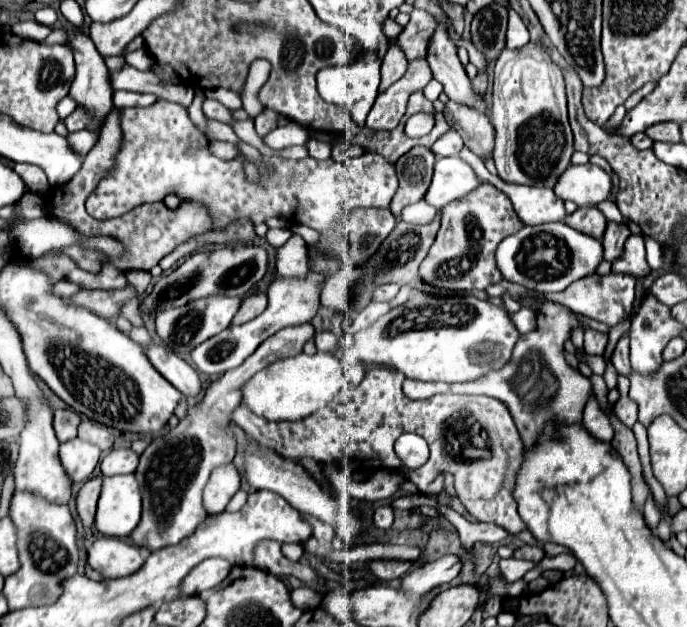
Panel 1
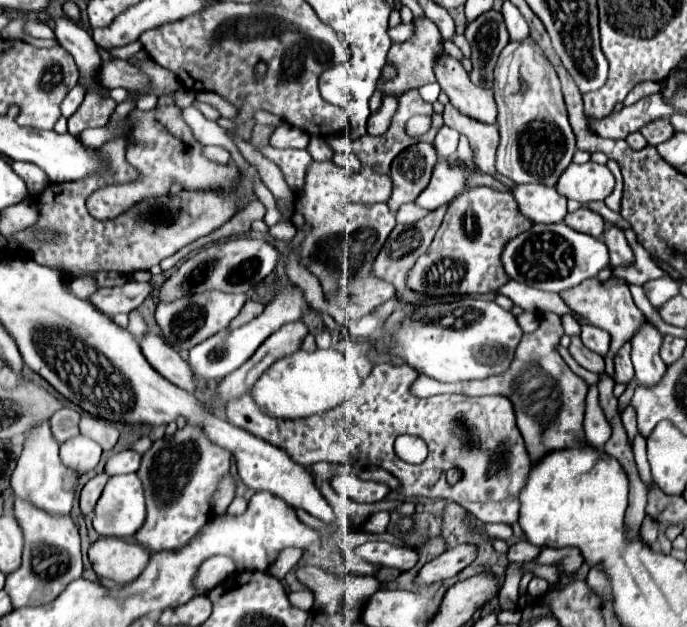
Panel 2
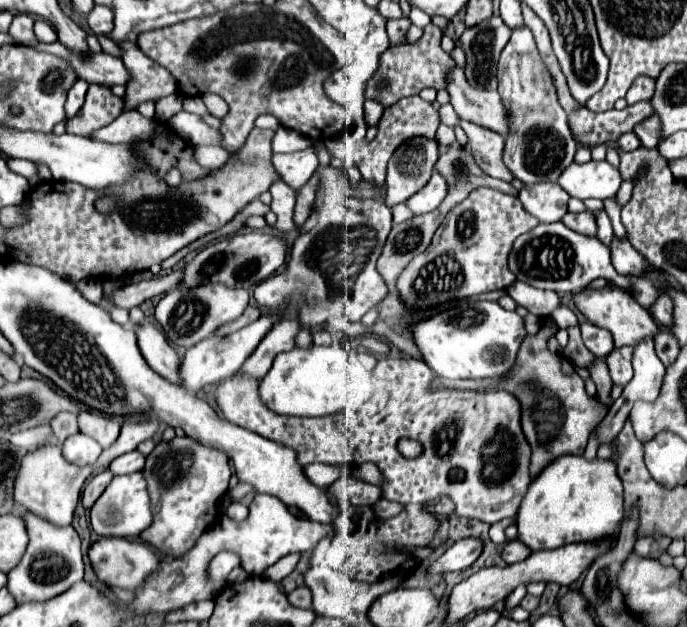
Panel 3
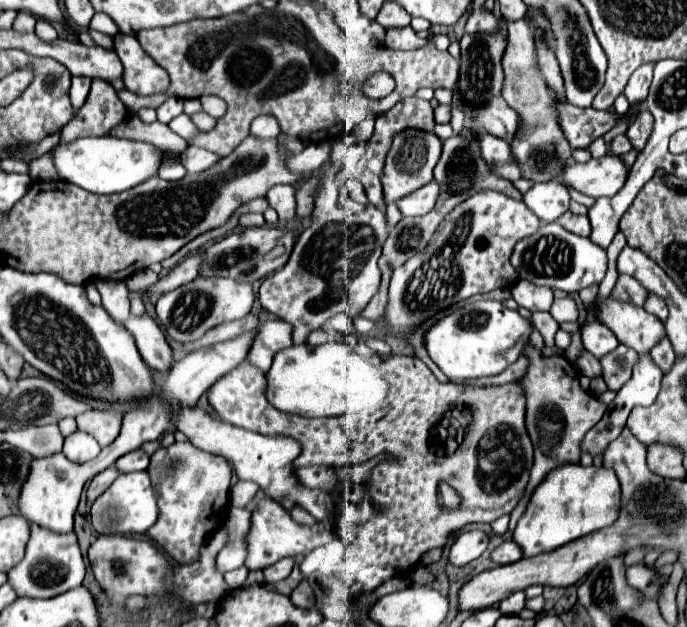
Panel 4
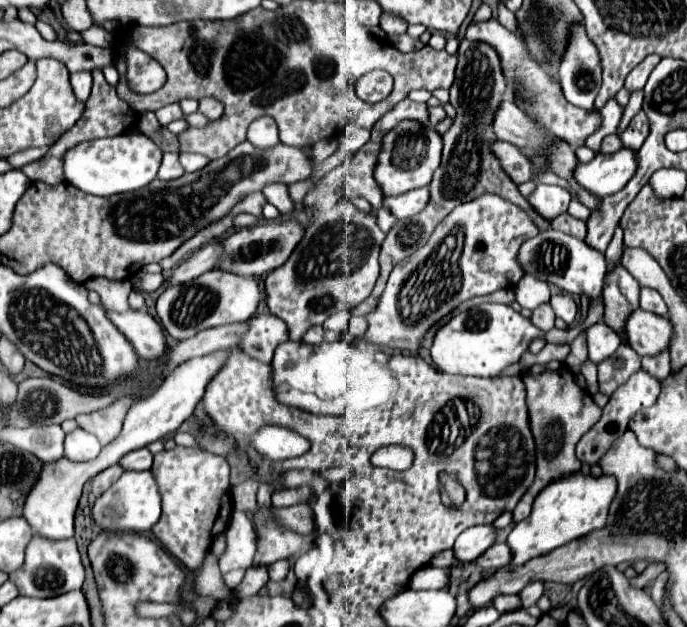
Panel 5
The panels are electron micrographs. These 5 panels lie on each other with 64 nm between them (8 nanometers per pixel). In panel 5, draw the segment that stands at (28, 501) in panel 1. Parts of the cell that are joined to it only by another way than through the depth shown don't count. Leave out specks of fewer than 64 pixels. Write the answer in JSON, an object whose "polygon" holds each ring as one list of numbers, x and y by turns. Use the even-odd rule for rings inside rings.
{"polygon":[[34,536,26,548,26,562,20,570,10,574,10,580,18,586,22,596,32,598,52,598,72,590,80,590,84,582,84,566,80,562,80,552,76,548,76,540,46,540]]}

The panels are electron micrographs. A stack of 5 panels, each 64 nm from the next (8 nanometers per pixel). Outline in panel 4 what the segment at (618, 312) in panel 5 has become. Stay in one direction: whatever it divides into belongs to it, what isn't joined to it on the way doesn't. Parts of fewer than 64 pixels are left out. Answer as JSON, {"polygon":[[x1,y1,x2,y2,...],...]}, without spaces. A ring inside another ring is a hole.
{"polygon":[[620,274,618,280,616,280,616,286,610,294,610,298,616,298,620,301,630,301,636,306,642,306,644,304,644,298,646,298,646,288,632,276,624,276]]}

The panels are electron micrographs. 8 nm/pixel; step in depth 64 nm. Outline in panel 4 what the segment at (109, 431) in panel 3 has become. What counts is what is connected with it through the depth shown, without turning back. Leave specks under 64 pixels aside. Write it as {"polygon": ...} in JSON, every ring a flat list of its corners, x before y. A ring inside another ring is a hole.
{"polygon":[[110,408,110,410,84,412,76,416,76,422,78,422,78,428,92,434,100,442,100,446,108,446,120,432,122,416,124,416,122,410]]}

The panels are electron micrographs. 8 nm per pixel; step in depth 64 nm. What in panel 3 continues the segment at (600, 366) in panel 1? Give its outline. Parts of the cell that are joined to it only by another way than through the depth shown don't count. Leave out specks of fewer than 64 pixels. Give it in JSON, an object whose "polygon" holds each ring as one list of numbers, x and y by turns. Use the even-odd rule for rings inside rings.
{"polygon":[[570,326,566,328,568,334,570,334,570,342,568,346,562,350,562,354,576,366,586,366,590,360,594,360,594,354,582,344,582,338,580,338,580,328,578,326]]}

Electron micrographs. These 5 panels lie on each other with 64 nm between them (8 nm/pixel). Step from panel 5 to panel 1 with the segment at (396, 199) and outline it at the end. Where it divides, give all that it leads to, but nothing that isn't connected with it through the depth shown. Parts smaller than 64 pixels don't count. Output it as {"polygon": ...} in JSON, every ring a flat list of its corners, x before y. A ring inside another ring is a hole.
{"polygon":[[458,156,454,158,438,158,434,166,432,184,424,196,424,202,442,210,444,204,464,196,466,192,474,190,480,184,472,168,462,162]]}

